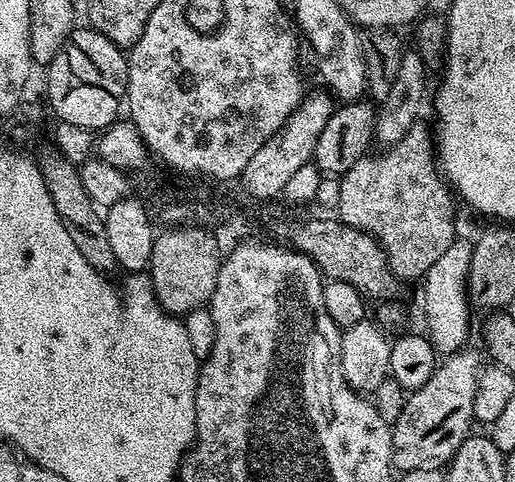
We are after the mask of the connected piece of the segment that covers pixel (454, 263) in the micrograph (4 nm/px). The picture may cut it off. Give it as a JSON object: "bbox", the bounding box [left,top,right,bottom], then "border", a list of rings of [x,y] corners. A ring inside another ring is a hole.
{"bbox":[422,237,473,357],"border":[[[456,237],[445,249],[443,256],[431,265],[423,275],[422,309],[429,332],[428,338],[434,346],[435,354],[445,357],[461,350],[467,343],[470,321],[470,304],[467,294],[470,261],[473,242],[468,238]]]}

